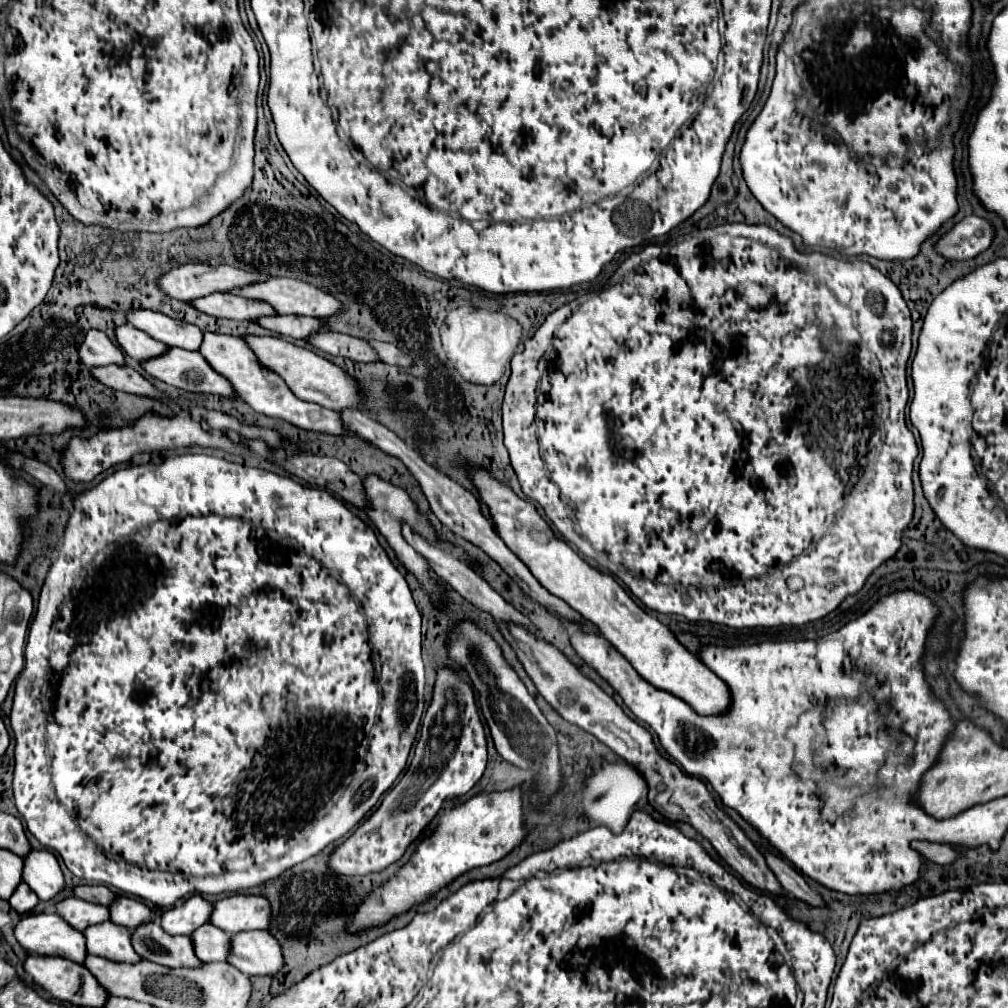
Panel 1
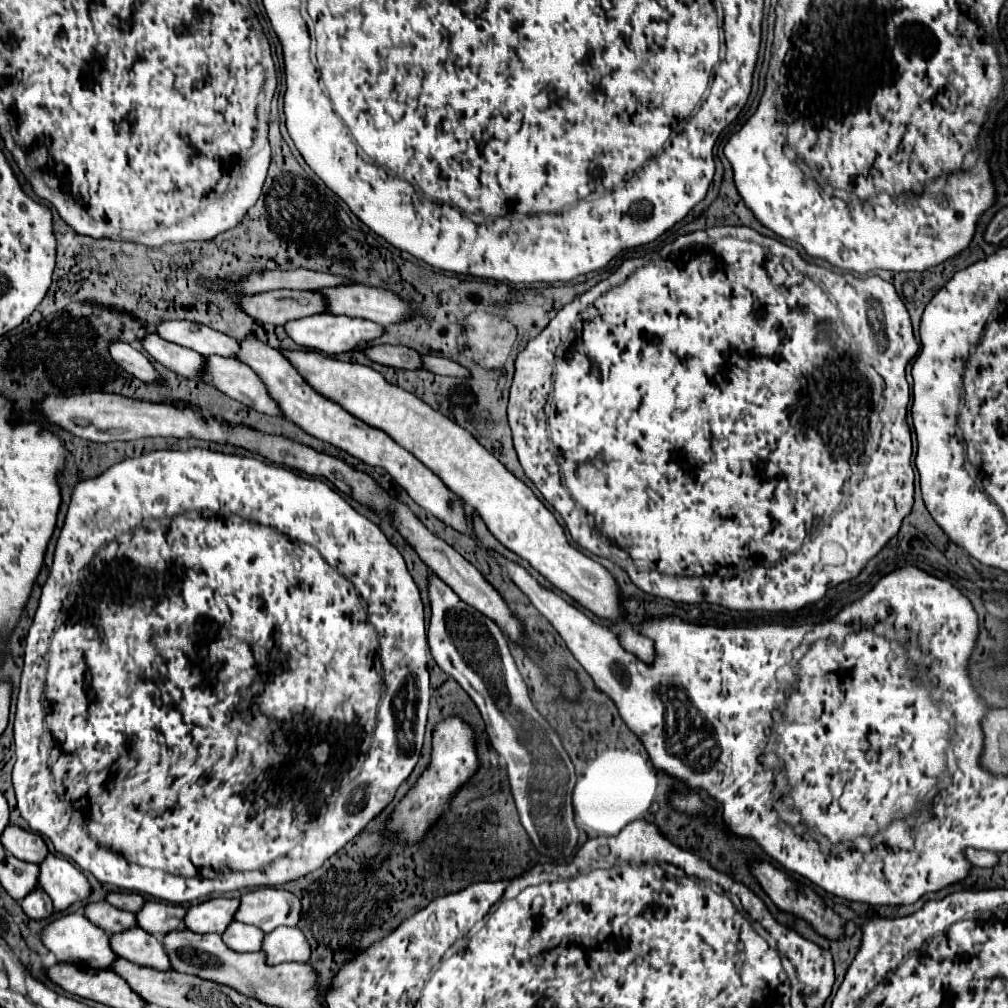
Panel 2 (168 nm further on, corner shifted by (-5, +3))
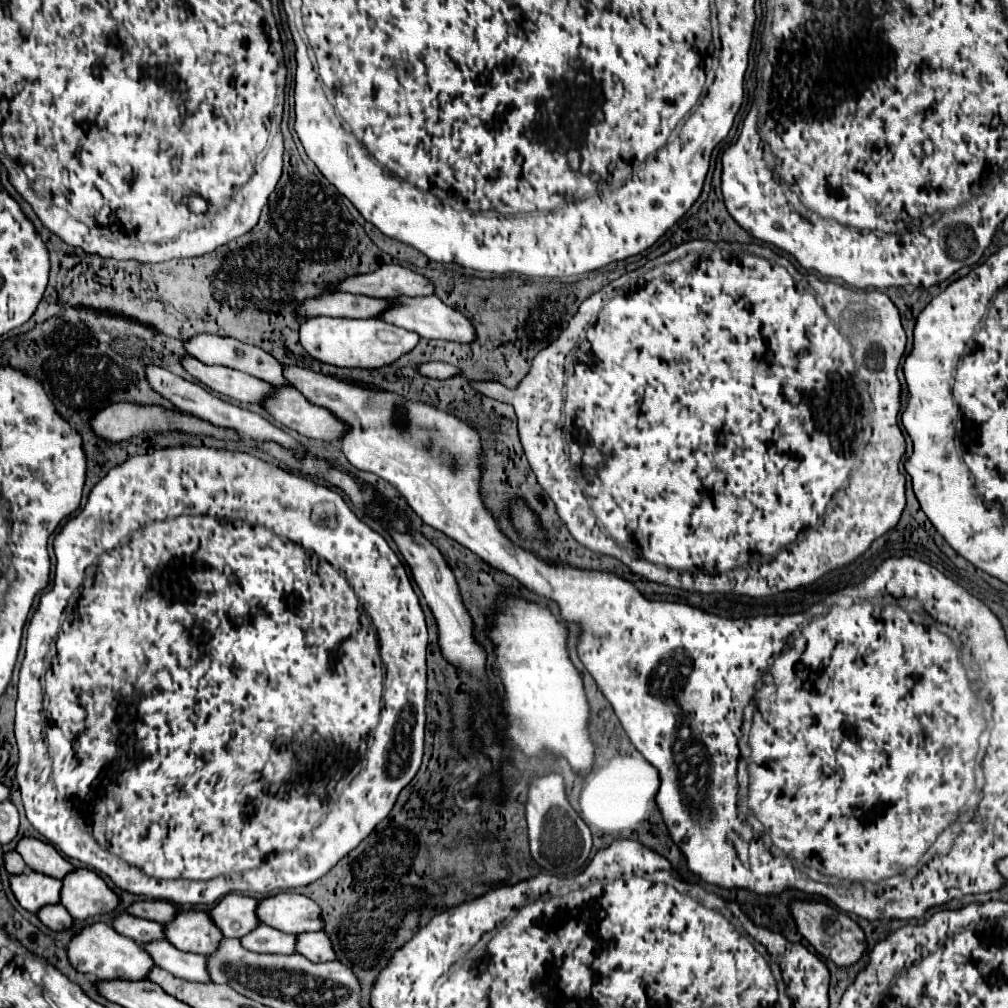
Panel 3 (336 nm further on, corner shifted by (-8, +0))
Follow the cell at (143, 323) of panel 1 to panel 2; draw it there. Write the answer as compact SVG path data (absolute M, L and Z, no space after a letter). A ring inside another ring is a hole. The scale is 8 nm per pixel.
M163 321L157 325L157 335L165 341L193 349L203 357L235 357L235 351L239 349L239 343L233 337L227 337L205 325L195 325L193 321Z

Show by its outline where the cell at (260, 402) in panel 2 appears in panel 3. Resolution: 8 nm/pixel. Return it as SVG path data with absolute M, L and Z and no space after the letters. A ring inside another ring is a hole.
M276 388L276 394L264 402L264 410L286 428L314 440L336 442L350 430L328 408L308 402L296 388Z

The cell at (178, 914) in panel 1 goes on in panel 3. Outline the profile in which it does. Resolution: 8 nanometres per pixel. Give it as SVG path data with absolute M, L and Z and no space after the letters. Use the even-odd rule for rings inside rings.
M230 894L224 896L210 912L212 920L220 926L224 938L242 938L260 926L260 918L256 914L258 900L252 896Z

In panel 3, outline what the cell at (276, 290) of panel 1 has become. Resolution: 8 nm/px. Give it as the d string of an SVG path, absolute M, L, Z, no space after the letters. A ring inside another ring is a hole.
M434 294L432 296L416 296L416 298L400 296L398 302L394 302L394 306L390 310L386 310L386 314L382 314L380 318L394 326L418 332L422 338L428 338L428 340L448 340L448 342L458 342L458 344L470 344L470 342L474 342L474 336L476 336L472 322L458 310L446 306Z

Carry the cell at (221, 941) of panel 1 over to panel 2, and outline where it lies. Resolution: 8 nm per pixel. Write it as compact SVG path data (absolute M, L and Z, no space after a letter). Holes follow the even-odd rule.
M233 921L229 925L229 929L225 929L225 933L221 937L223 937L223 943L229 949L235 949L237 953L253 953L253 951L261 949L263 931L253 927L253 925Z

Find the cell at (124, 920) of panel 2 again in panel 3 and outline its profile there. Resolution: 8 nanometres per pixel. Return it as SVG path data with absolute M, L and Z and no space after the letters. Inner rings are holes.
M120 914L118 918L114 918L112 924L118 932L122 932L124 936L136 940L138 944L148 944L152 940L162 940L164 936L164 924L152 922L152 920L144 920L144 918L136 918L132 914Z

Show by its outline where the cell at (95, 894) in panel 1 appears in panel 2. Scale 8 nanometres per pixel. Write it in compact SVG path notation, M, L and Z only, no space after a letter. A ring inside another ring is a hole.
M119 891L119 893L107 893L105 895L105 901L111 903L113 907L117 909L123 909L123 911L131 911L131 913L137 913L143 905L143 897L139 893L127 893L127 891Z

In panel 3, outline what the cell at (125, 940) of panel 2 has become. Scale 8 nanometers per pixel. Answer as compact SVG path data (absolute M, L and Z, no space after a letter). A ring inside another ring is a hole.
M166 940L150 942L144 948L154 958L154 964L158 964L158 968L164 968L164 970L168 970L174 976L184 978L184 980L204 982L204 984L212 982L208 968L206 968L206 956L204 954L182 952Z

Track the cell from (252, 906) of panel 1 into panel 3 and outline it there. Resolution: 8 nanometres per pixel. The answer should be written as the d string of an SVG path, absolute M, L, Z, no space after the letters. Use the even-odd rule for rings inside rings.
M276 894L260 902L258 916L268 926L274 926L288 934L322 930L322 910L318 904L302 894Z

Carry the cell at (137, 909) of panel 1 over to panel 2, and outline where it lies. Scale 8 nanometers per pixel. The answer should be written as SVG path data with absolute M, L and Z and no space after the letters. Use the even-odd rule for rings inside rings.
M145 901L143 909L135 913L137 925L151 933L153 937L163 937L171 929L179 929L183 925L185 907L161 903L161 901Z

